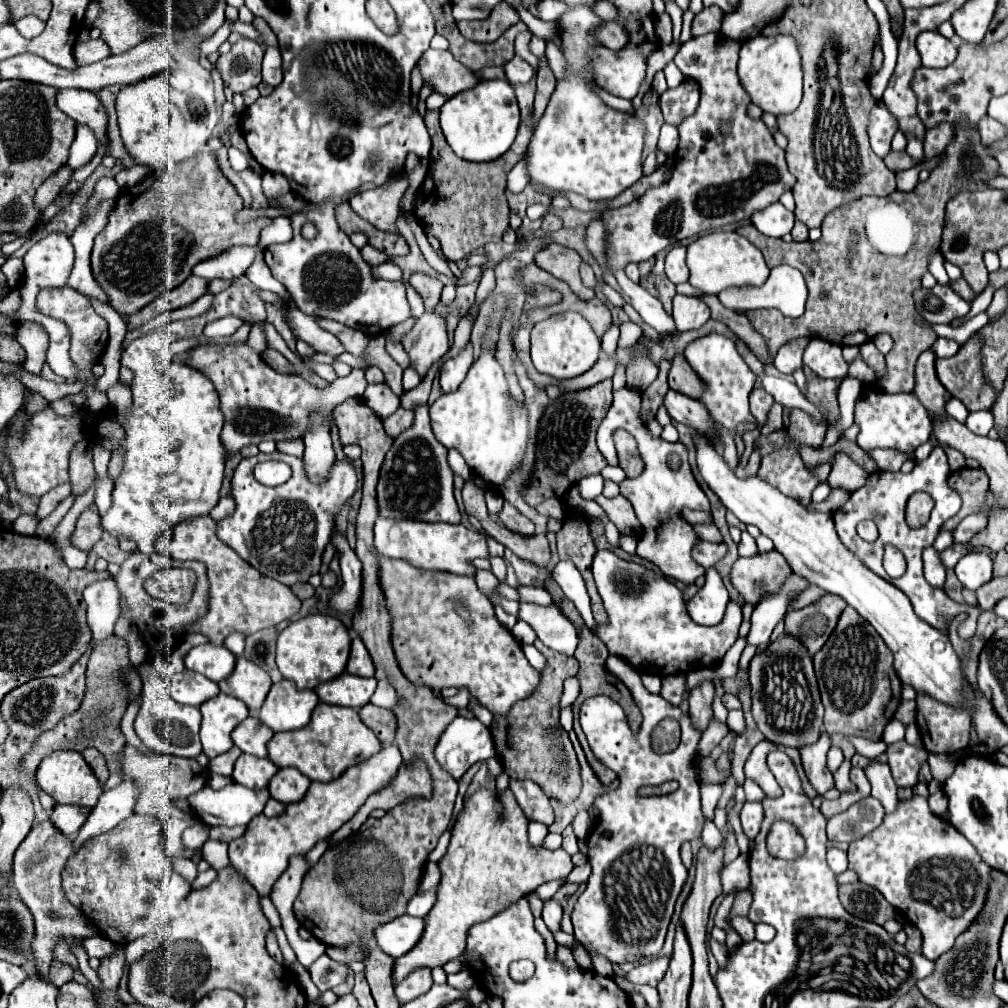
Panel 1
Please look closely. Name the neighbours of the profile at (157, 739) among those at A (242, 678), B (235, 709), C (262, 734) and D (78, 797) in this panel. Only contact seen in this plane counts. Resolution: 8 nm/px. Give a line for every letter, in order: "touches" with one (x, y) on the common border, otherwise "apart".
A: apart
B: touches (199, 729)
C: apart
D: apart

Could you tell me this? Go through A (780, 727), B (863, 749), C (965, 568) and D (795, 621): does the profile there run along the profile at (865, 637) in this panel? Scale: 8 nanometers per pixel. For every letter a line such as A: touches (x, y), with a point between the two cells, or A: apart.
A: touches (819, 693)
B: touches (863, 737)
C: apart
D: touches (832, 630)

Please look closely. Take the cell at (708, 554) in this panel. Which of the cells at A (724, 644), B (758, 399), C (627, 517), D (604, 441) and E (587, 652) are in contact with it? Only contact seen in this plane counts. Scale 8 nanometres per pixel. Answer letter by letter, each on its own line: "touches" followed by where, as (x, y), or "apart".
A: apart
B: apart
C: apart
D: touches (695, 559)
E: apart

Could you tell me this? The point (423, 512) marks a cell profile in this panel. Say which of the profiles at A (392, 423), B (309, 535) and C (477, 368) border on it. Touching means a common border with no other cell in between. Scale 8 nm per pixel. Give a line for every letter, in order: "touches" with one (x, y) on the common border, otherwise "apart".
A: touches (407, 428)
B: apart
C: touches (433, 431)

